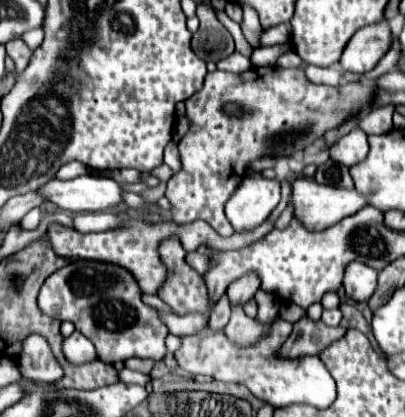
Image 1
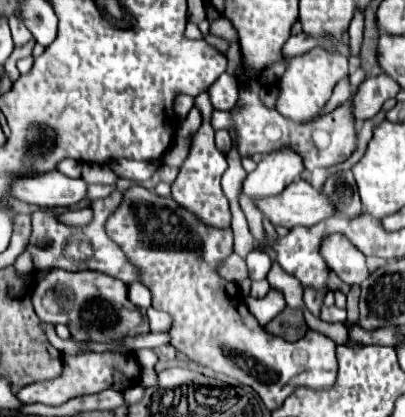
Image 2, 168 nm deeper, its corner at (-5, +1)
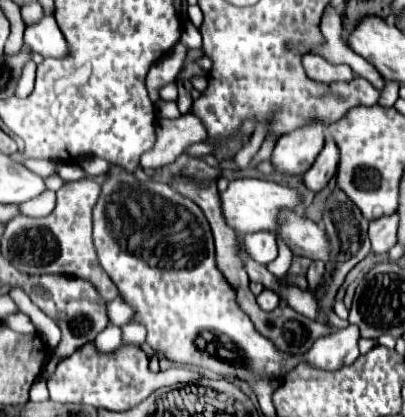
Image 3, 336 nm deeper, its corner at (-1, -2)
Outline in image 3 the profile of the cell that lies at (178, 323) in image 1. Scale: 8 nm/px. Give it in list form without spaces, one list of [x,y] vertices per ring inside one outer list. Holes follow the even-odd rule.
[[[124,325],[122,327],[122,343],[124,345],[142,345],[146,335],[146,331],[142,331],[142,325]]]

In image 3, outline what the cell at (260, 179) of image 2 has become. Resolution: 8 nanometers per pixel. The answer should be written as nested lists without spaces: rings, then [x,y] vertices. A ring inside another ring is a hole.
[[[310,121],[304,127],[282,135],[272,153],[272,163],[276,171],[290,175],[306,173],[324,147],[324,131],[326,125],[322,125],[320,121]]]

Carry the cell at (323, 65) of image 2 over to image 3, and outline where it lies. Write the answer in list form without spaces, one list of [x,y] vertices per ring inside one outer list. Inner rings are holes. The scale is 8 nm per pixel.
[[[316,53],[304,55],[302,63],[306,69],[306,75],[314,81],[332,83],[338,79],[352,79],[352,69],[348,65],[332,65],[322,55],[316,55]]]

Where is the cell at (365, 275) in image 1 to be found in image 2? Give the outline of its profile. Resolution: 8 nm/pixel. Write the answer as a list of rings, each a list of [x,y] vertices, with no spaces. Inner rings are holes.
[[[328,236],[326,244],[322,244],[322,256],[348,286],[360,286],[372,274],[366,264],[366,256],[362,256],[346,236]]]

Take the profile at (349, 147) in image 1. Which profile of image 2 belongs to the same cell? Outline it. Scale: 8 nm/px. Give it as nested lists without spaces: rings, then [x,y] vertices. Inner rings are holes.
[[[240,82],[238,84],[238,102],[230,112],[214,110],[212,124],[216,130],[236,130],[236,148],[240,156],[250,158],[252,154],[270,154],[282,148],[290,148],[296,154],[302,156],[304,168],[312,172],[314,168],[328,168],[334,164],[342,164],[348,160],[354,150],[358,148],[358,132],[356,132],[356,120],[352,114],[352,98],[346,100],[342,106],[338,106],[334,112],[324,114],[322,118],[310,122],[310,124],[294,124],[292,120],[286,120],[284,116],[278,116],[276,110],[268,108],[260,100],[260,82]]]

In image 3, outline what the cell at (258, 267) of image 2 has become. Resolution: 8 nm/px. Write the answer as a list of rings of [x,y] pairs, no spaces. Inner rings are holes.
[[[272,231],[248,233],[248,235],[244,235],[244,243],[246,243],[246,249],[250,251],[252,259],[256,259],[258,263],[266,265],[266,263],[274,261],[278,255],[276,233],[272,233]]]

